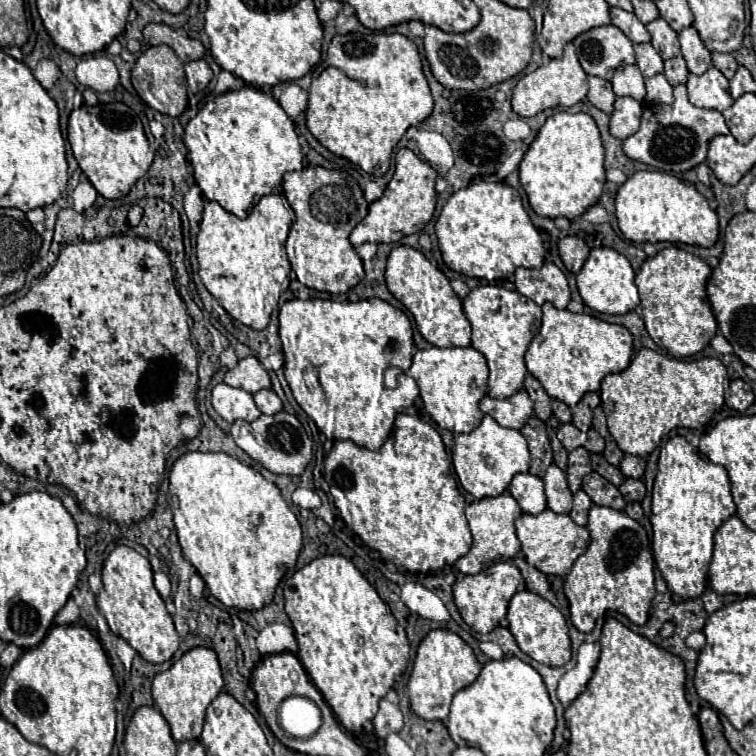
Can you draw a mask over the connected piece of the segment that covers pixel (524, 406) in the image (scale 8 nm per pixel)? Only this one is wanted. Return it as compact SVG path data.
M520 390L518 394L504 400L496 400L490 396L484 396L480 400L480 410L484 414L492 416L500 426L514 430L520 430L528 422L528 418L532 416L532 408L534 402L530 402L526 390Z

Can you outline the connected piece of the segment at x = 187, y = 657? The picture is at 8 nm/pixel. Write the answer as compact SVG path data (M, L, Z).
M192 648L180 660L176 660L170 670L154 676L152 682L152 698L156 708L162 712L166 722L170 724L172 738L176 742L184 742L190 738L200 738L204 714L210 702L222 690L222 672L218 666L218 658L210 648Z

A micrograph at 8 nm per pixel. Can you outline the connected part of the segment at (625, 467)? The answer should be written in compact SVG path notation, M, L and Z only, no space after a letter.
M626 454L624 460L620 462L620 470L626 478L642 478L644 476L644 468L646 468L646 460L638 458L638 456L630 456Z

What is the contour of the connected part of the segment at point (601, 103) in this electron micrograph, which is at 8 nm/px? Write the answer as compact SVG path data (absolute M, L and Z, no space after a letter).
M588 76L588 84L590 84L588 102L592 102L598 110L602 110L606 114L612 114L612 106L616 100L616 94L612 92L612 84L608 80L602 80L596 76Z

